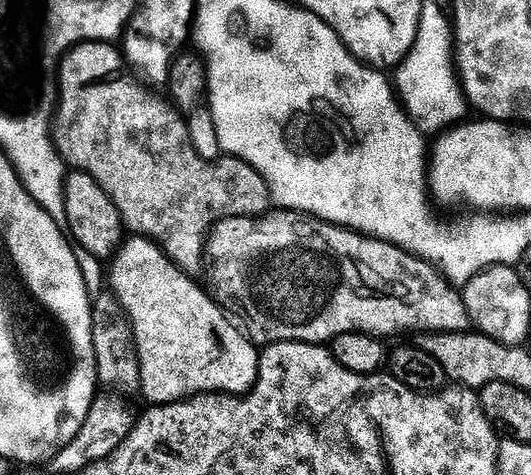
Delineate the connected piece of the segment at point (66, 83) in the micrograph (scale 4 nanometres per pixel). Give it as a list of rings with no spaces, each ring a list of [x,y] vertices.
[[[86,41],[79,42],[77,46],[70,47],[66,51],[60,63],[60,77],[58,79],[58,92],[60,101],[56,106],[56,125],[52,130],[52,138],[58,147],[59,154],[71,167],[85,171],[86,174],[92,175],[100,184],[100,188],[104,188],[104,192],[108,192],[108,196],[112,200],[112,204],[116,204],[116,208],[122,217],[123,227],[131,235],[148,238],[152,242],[158,243],[162,251],[167,254],[170,259],[185,272],[189,278],[195,280],[201,279],[204,274],[204,263],[207,261],[206,243],[208,235],[213,231],[214,227],[220,222],[224,222],[229,218],[252,218],[261,216],[271,209],[272,195],[270,186],[262,179],[262,174],[256,172],[246,162],[241,162],[238,158],[229,156],[219,157],[215,162],[204,160],[196,152],[196,148],[190,143],[189,128],[187,119],[184,117],[183,111],[179,110],[173,101],[161,98],[153,89],[141,86],[141,81],[135,80],[133,84],[115,83],[113,86],[102,86],[102,74],[98,74],[98,70],[94,70],[94,82],[90,82],[90,70],[86,70],[86,66],[94,66],[94,62],[90,62],[90,58],[94,58],[94,51],[103,52],[109,50],[110,58],[114,58],[114,54],[119,51],[117,45],[111,44],[109,41]]]

